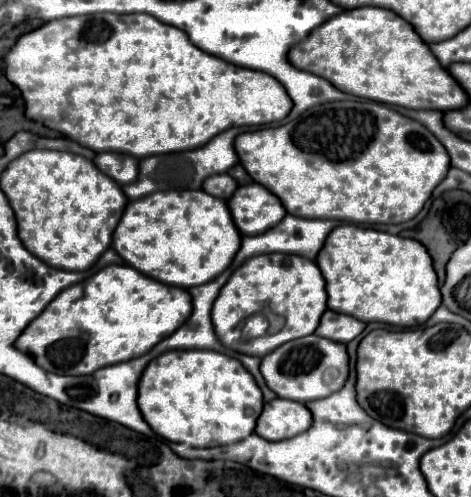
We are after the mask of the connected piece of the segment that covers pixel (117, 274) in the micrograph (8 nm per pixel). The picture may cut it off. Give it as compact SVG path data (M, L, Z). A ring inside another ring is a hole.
M110 264L84 282L78 282L60 292L60 296L56 296L56 300L52 300L52 304L48 304L48 308L44 308L44 312L24 328L22 336L16 342L16 348L24 354L30 354L36 364L40 364L40 368L48 372L84 376L96 372L98 368L146 354L160 340L176 332L188 320L190 312L192 298L184 288L160 284L158 280L142 276L126 264Z

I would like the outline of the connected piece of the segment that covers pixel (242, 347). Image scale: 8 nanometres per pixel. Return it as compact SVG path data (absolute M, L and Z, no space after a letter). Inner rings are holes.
M276 252L252 256L232 272L212 306L212 324L216 338L224 346L262 358L288 340L312 334L324 310L326 290L316 262L302 256ZM268 312L286 318L284 326L274 334L268 332Z

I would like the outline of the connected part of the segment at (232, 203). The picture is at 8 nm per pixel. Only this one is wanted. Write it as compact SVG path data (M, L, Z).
M256 182L238 186L228 200L228 208L242 236L256 236L260 232L266 232L286 216L280 200Z

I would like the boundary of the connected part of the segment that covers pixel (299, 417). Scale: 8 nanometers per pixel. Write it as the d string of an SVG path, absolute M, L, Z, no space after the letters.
M274 398L264 404L256 424L256 434L266 440L286 440L302 434L312 424L312 414L300 402Z

